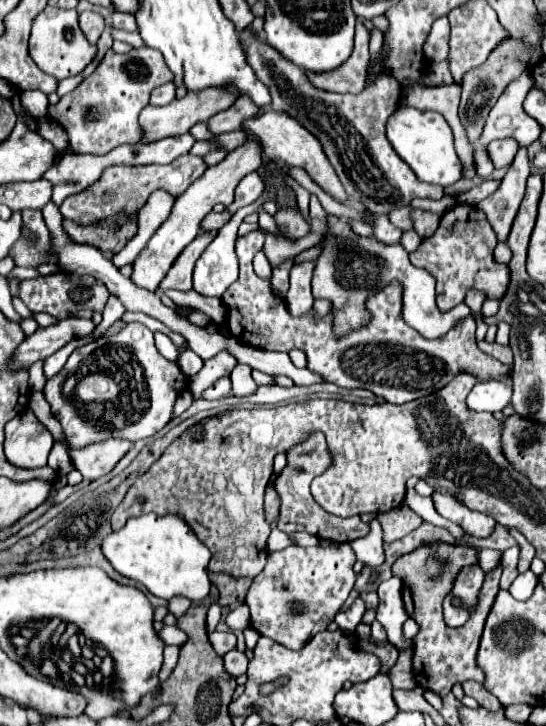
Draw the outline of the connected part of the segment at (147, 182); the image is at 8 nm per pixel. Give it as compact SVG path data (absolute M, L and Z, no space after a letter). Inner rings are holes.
M184 154L168 166L112 166L106 168L100 180L92 184L88 190L76 196L68 196L60 206L60 214L66 220L76 220L76 224L98 224L100 220L110 220L114 216L124 216L126 220L132 220L146 204L152 192L166 190L168 194L178 198L196 178L204 174L204 170L204 160L192 154Z

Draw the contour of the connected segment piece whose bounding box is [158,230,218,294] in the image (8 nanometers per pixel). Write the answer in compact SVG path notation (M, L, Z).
M208 230L200 236L196 236L196 240L192 240L184 252L180 252L180 256L174 260L170 272L166 272L164 280L160 282L158 294L164 294L164 290L168 288L176 288L176 290L190 290L192 288L192 270L196 260L200 258L200 254L206 250L206 246L216 238L218 230Z

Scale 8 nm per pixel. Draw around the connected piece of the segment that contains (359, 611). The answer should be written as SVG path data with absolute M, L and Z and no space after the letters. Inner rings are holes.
M358 596L358 598L354 600L354 604L352 604L348 610L341 611L336 614L334 622L336 622L341 630L346 630L346 632L354 632L354 630L356 630L356 624L359 624L365 611L365 603L362 598Z

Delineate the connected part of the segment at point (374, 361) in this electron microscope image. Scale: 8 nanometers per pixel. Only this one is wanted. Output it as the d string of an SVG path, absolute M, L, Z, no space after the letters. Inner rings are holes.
M254 230L236 240L236 256L240 262L240 276L228 286L222 300L228 306L228 330L244 344L268 351L289 352L300 348L308 358L308 370L322 376L324 382L334 382L342 388L366 388L376 396L404 404L414 398L428 396L444 388L460 372L472 372L478 382L510 382L512 366L486 356L476 346L476 320L464 318L446 336L426 340L414 328L406 326L400 316L400 284L392 282L382 292L368 300L372 322L346 338L336 338L332 332L332 318L326 314L322 320L312 318L312 310L302 318L292 318L284 300L278 298L268 280L262 280L252 270L252 258L262 250L264 234ZM250 332L250 334L244 334Z

